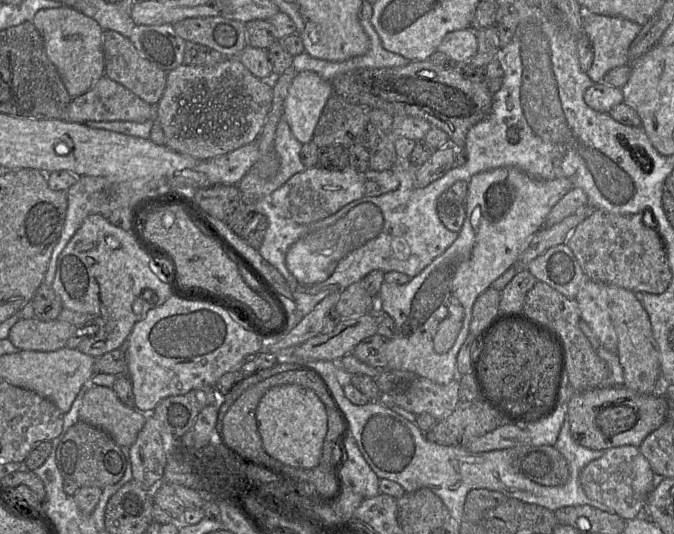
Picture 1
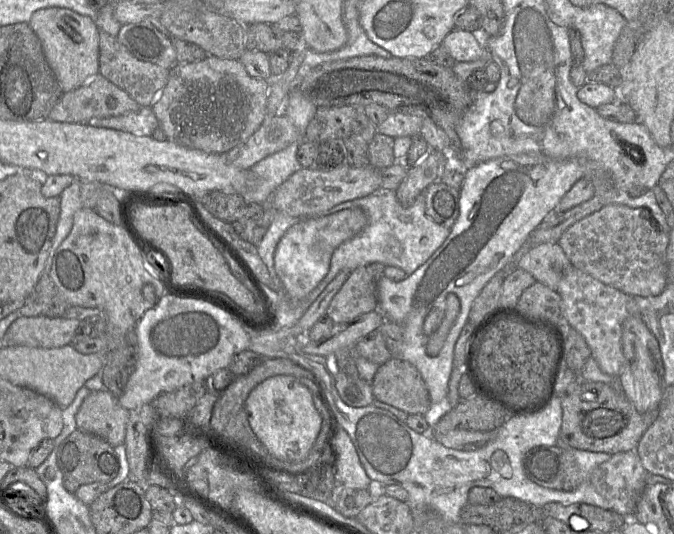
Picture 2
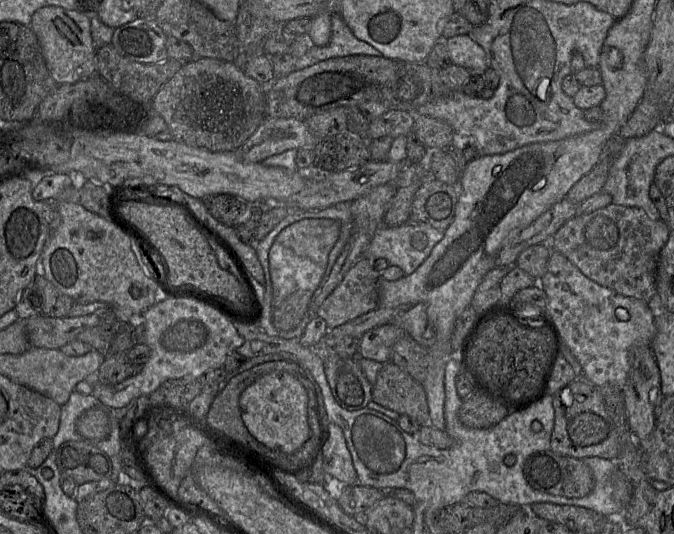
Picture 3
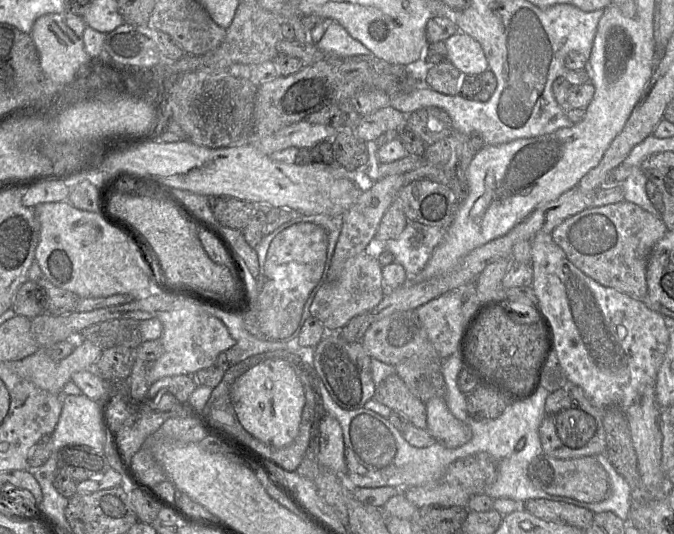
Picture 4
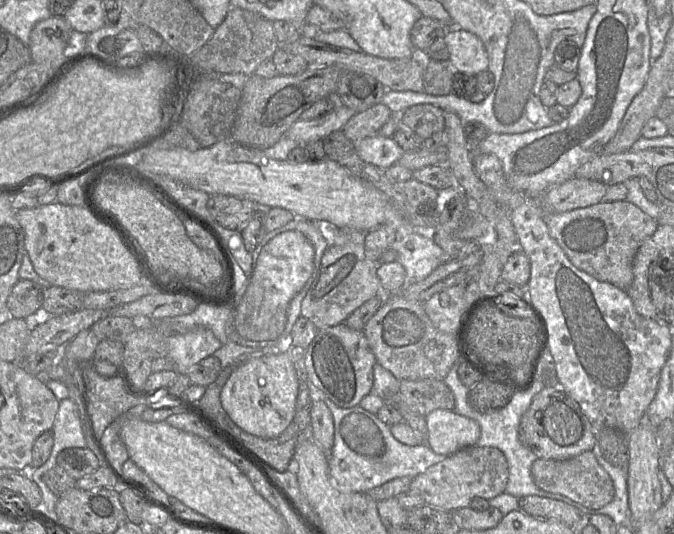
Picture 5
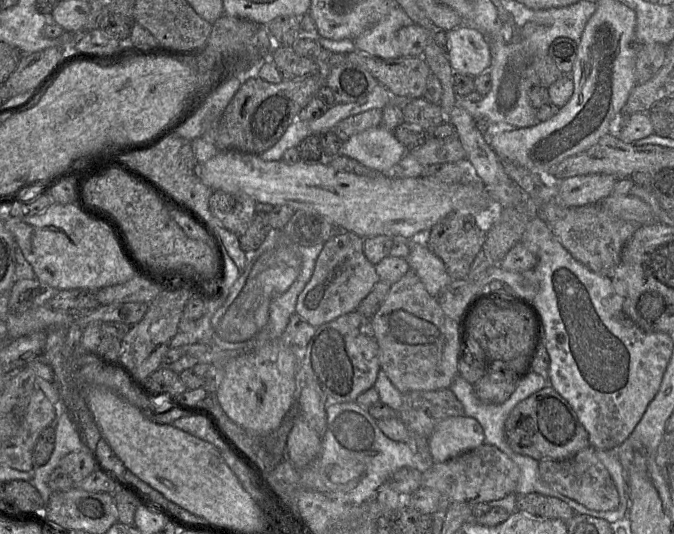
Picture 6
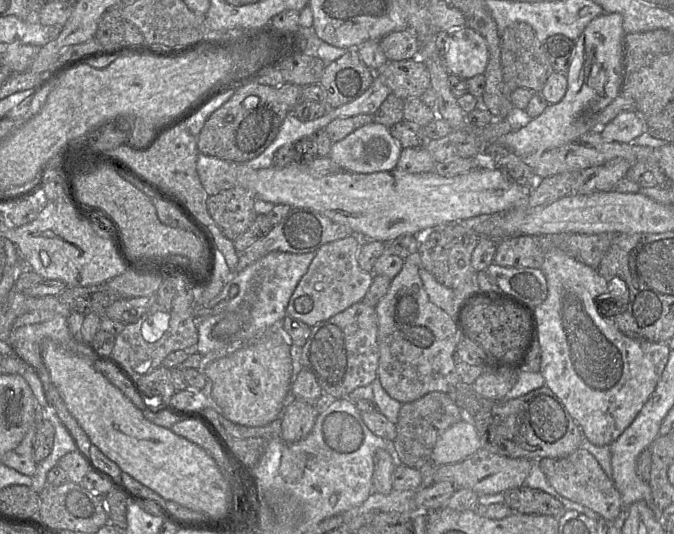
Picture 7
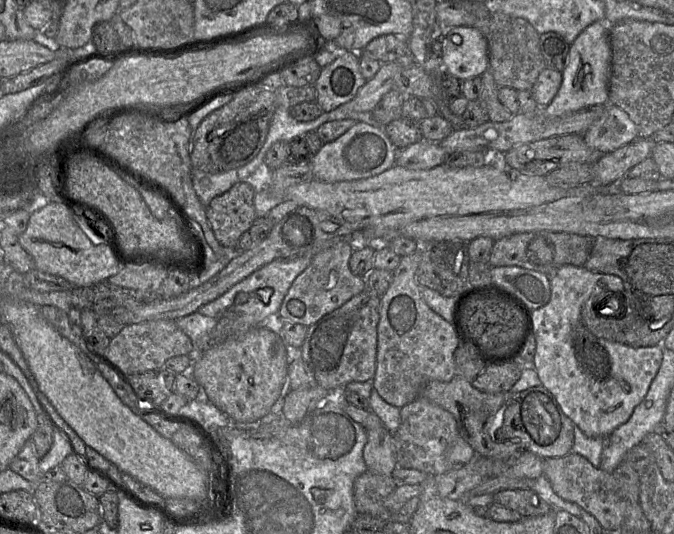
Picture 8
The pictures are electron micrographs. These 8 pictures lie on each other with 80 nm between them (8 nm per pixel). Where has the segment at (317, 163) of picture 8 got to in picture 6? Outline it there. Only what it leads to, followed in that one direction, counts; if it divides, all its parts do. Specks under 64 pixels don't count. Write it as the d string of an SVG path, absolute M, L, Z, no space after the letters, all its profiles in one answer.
M381 125L351 136L340 148L340 155L381 173L391 172L406 153L406 147Z

